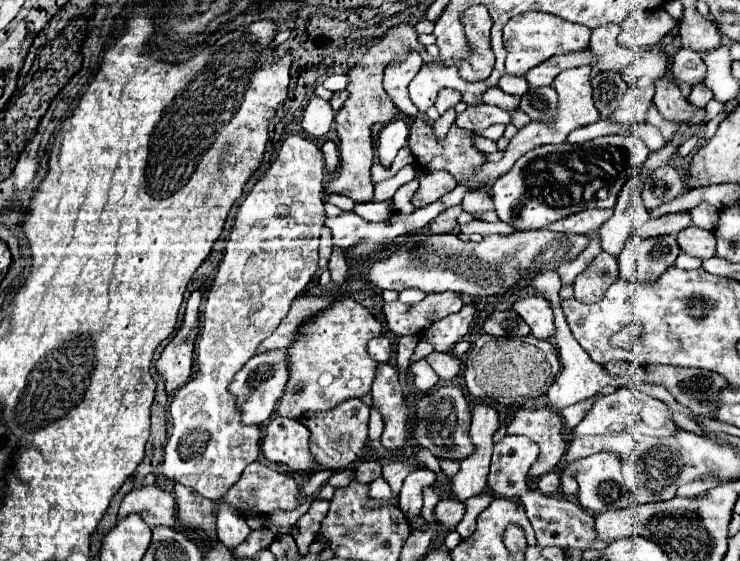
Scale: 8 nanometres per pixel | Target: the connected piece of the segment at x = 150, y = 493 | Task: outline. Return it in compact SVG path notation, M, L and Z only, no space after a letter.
M159 485L139 487L125 495L121 509L119 509L119 519L127 517L131 513L139 513L149 527L167 525L167 527L181 529L177 523L177 515L175 515L177 507L175 505L177 503L175 503L175 497L171 491L167 491Z

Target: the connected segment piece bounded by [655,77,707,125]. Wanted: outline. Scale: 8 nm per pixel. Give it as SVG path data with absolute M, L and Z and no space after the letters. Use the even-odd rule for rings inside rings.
M669 77L659 81L657 93L655 93L655 107L669 121L681 121L681 123L689 123L689 125L701 123L707 115L705 111L697 111L695 107L691 107L685 101L685 97L681 95L675 81Z

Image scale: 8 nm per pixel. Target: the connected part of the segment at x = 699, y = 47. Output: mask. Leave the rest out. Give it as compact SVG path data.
M691 1L689 9L685 9L679 25L679 35L683 47L697 53L705 53L707 49L717 49L723 41L717 23L697 13L697 1Z

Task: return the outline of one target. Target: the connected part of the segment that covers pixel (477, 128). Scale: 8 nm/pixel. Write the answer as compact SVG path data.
M483 103L467 107L463 113L457 115L457 121L455 121L457 127L463 127L473 133L483 133L493 124L509 125L509 123L511 123L509 113L501 111L497 106Z

